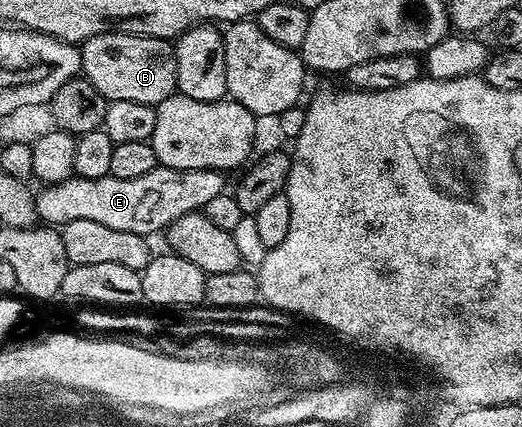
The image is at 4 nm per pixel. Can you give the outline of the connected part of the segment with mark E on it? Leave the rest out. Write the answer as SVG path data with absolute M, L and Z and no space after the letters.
M158 165L151 168L143 176L135 176L135 180L119 180L108 174L97 180L71 177L62 182L54 182L46 185L42 194L36 195L37 216L42 223L53 228L66 226L71 220L95 220L95 224L103 224L106 228L116 228L118 232L135 232L152 236L160 235L179 216L187 216L204 211L205 205L220 194L226 193L226 175L219 170L208 170L207 168L167 168Z

